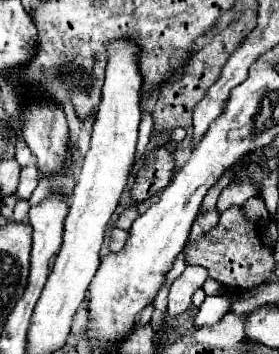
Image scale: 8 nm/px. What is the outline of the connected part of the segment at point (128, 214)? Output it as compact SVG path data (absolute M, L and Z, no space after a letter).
M134 207L124 209L124 211L118 215L118 219L114 221L114 225L116 225L116 227L120 227L120 229L124 229L124 231L128 231L136 215L138 215L138 209L134 209Z

